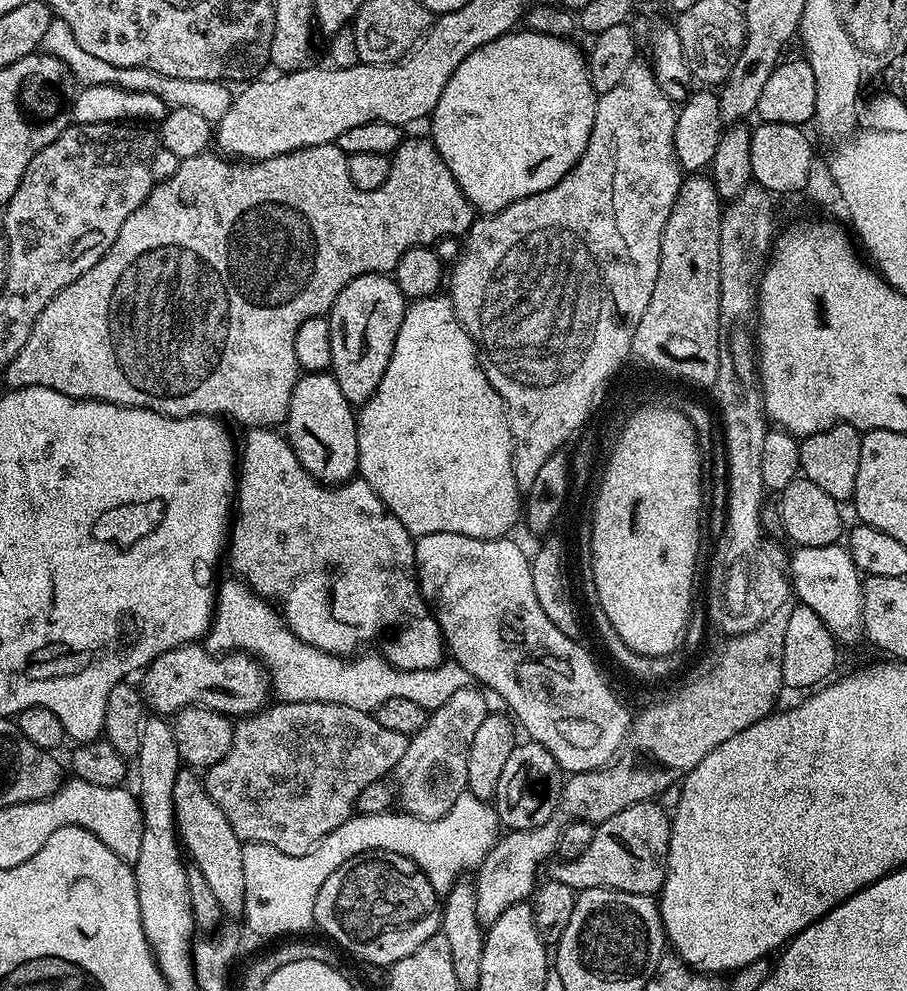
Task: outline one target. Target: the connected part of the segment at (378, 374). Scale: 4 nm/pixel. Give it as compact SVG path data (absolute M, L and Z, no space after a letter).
M371 272L350 281L338 294L334 306L328 311L332 359L330 374L338 382L338 390L342 390L349 404L362 405L370 399L374 390L378 390L378 382L382 382L382 374L386 374L386 366L390 362L390 354L394 354L394 342L398 338L398 330L402 330L405 307L406 298L396 285L395 279L388 274Z

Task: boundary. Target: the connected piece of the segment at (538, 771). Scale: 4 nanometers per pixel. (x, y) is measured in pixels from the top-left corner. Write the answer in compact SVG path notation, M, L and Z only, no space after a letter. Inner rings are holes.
M517 743L502 770L502 778L498 778L498 790L494 797L496 818L508 830L530 830L542 826L555 814L560 801L560 763L541 744L527 743Z

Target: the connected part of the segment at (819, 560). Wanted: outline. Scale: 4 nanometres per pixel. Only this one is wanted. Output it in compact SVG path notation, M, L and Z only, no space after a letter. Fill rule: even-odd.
M834 543L813 548L797 547L795 551L790 556L790 579L795 599L810 606L841 645L859 641L864 631L861 622L862 573L854 566L847 547Z

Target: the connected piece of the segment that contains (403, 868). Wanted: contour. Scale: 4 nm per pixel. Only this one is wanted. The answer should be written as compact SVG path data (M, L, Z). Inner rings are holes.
M364 852L342 862L322 882L314 914L315 927L321 928L333 945L341 944L372 964L390 966L406 958L406 954L414 954L426 938L440 932L442 904L414 861L393 852Z

